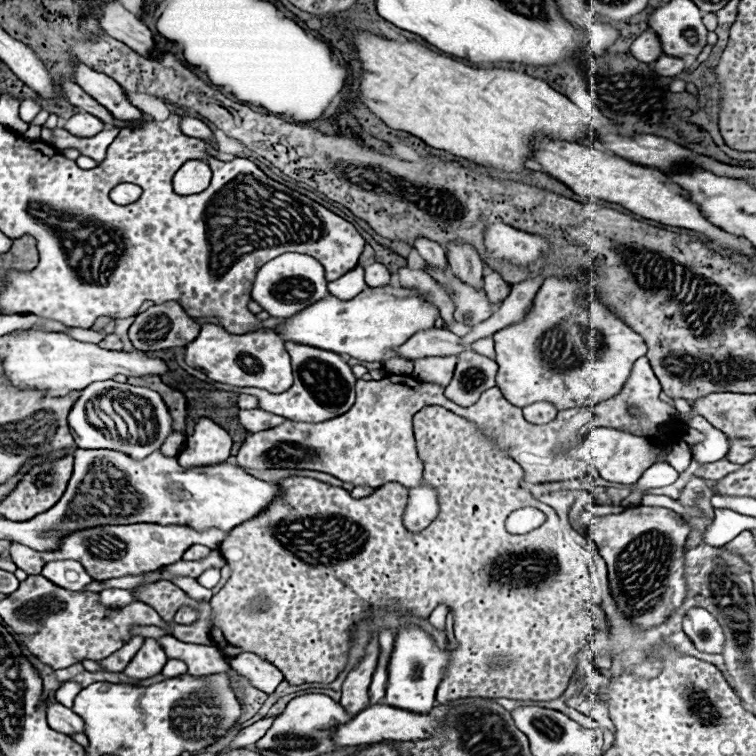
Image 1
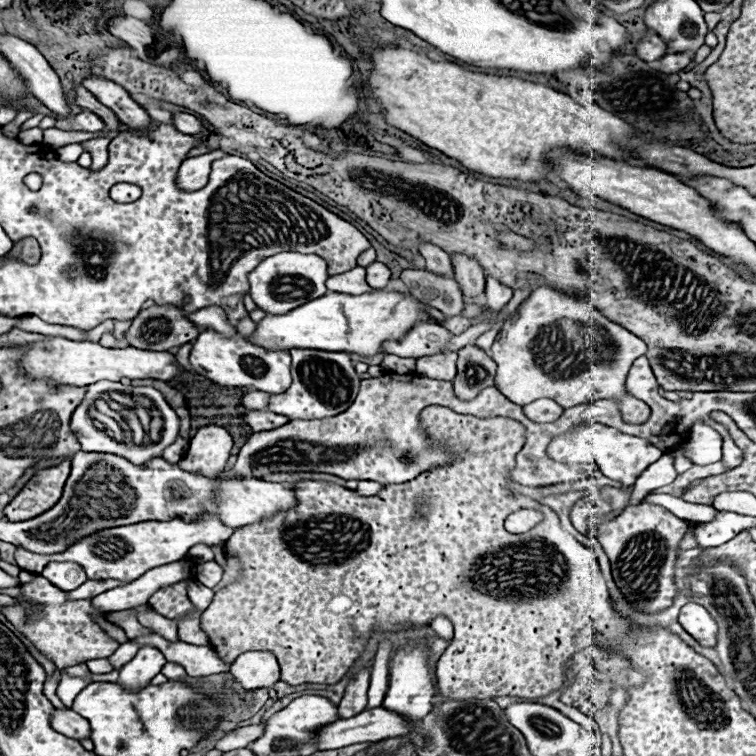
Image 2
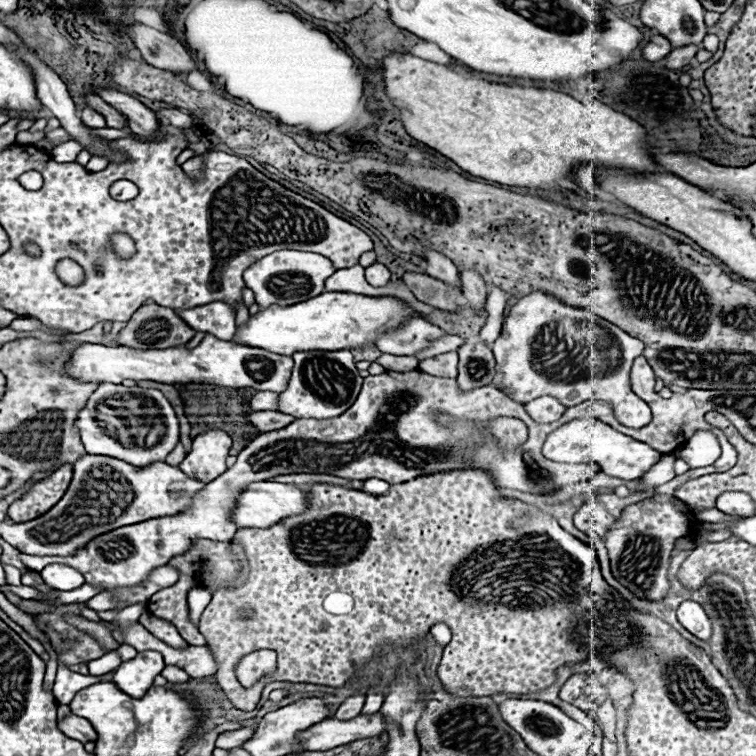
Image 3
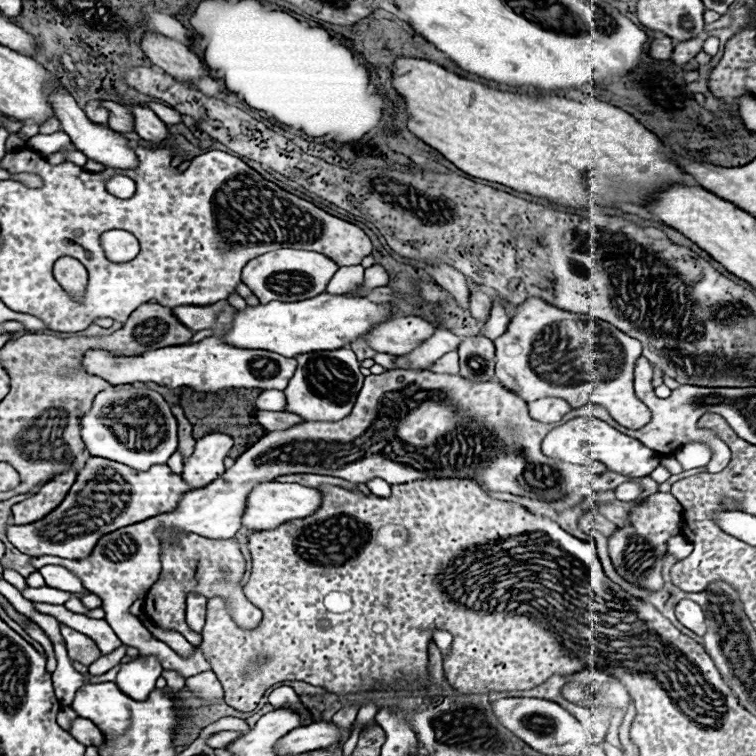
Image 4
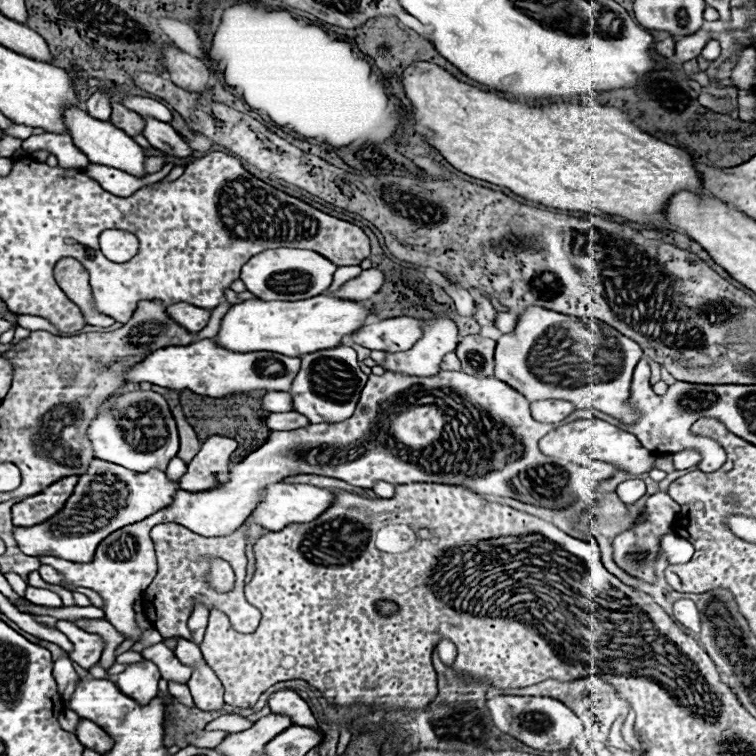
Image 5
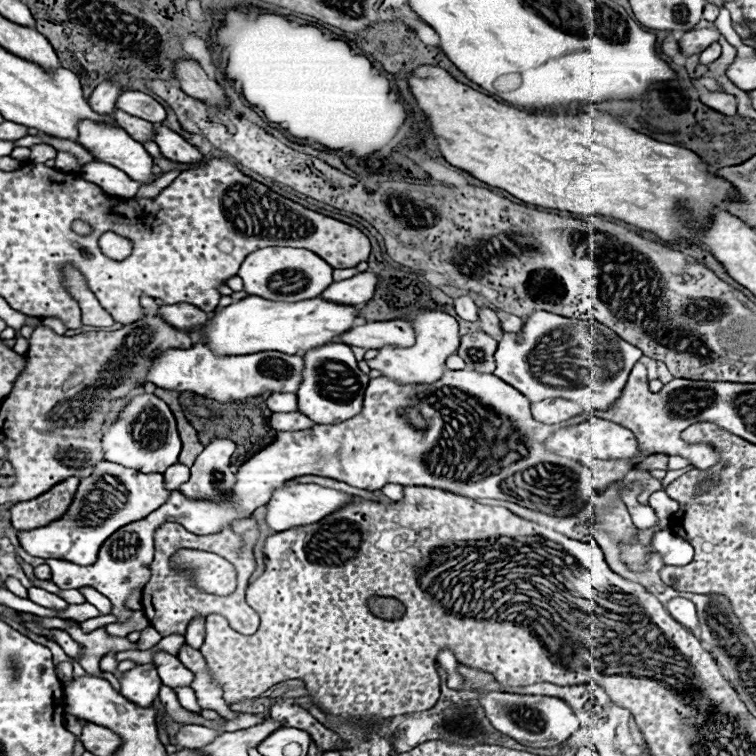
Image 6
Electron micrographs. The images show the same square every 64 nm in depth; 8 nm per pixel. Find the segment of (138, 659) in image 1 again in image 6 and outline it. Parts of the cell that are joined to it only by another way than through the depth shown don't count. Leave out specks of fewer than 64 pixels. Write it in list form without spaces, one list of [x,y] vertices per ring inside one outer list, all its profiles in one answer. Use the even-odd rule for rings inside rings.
[[[140,664],[132,670],[128,670],[122,678],[122,696],[128,698],[130,702],[134,702],[136,706],[148,708],[156,702],[162,680],[154,668],[154,664]]]

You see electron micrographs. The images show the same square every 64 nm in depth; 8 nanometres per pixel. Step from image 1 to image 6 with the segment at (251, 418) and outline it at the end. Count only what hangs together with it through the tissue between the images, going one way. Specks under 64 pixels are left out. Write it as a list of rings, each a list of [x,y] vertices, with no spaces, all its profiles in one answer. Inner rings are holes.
[[[288,412],[288,414],[272,414],[270,426],[282,432],[296,432],[296,430],[312,428],[314,422],[308,416],[302,416],[300,412]]]

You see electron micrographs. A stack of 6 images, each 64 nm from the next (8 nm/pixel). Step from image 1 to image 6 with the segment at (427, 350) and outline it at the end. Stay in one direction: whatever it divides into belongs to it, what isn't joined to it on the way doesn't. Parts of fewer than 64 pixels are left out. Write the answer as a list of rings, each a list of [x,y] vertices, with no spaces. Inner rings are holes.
[[[388,320],[388,322],[368,322],[362,326],[354,326],[340,334],[342,344],[360,346],[366,350],[382,348],[382,344],[394,344],[400,348],[408,348],[414,344],[414,330],[408,320]]]

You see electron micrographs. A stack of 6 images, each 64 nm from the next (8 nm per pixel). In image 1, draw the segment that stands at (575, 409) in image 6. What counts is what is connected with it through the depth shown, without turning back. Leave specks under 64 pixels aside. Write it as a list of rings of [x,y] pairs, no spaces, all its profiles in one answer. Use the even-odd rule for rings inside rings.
[[[534,402],[534,404],[528,404],[522,408],[524,410],[524,418],[530,420],[532,424],[544,424],[544,422],[550,422],[556,418],[558,410],[554,404],[550,402]]]

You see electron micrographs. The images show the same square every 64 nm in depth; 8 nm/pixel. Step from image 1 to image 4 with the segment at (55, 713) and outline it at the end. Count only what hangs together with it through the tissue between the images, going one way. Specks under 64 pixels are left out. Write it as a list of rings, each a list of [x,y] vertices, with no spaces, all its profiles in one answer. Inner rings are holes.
[[[76,718],[68,730],[78,742],[82,742],[84,746],[96,746],[96,748],[102,748],[106,744],[106,738],[104,734],[96,728],[96,724],[92,724],[90,720],[86,718]]]

